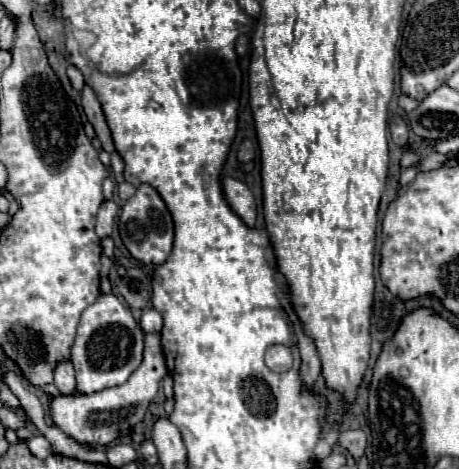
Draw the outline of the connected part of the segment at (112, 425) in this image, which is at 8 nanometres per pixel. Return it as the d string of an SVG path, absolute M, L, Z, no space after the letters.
M146 334L144 340L144 360L138 366L136 372L116 388L106 388L104 392L94 394L72 394L72 396L56 396L52 400L52 418L60 430L64 430L68 436L76 438L82 444L94 444L94 446L106 446L112 440L118 440L124 430L136 428L144 420L144 414L158 394L160 380L168 374L164 364L164 354L160 348L160 334Z

